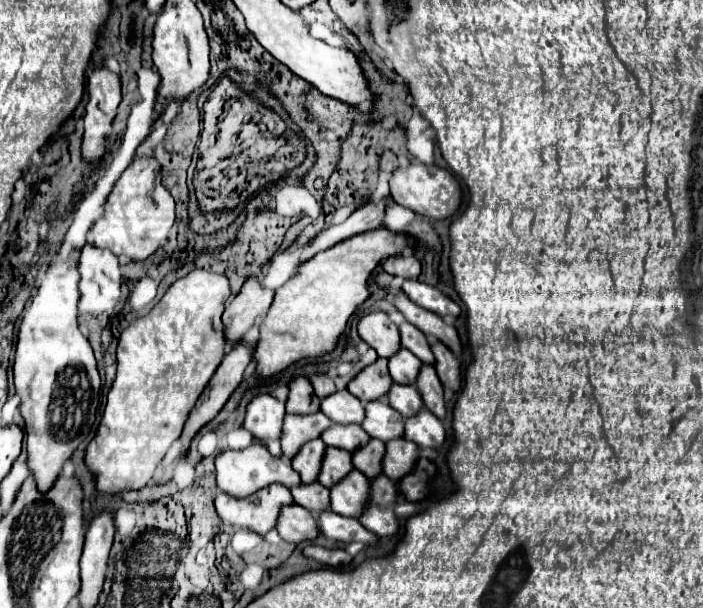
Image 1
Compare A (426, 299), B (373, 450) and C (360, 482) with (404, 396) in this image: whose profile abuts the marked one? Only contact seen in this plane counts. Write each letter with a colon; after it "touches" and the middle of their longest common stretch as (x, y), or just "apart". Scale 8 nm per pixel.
A: apart
B: apart
C: apart

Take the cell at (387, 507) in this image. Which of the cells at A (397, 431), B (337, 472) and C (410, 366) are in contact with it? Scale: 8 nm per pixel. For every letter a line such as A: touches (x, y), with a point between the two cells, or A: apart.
A: apart
B: apart
C: apart

